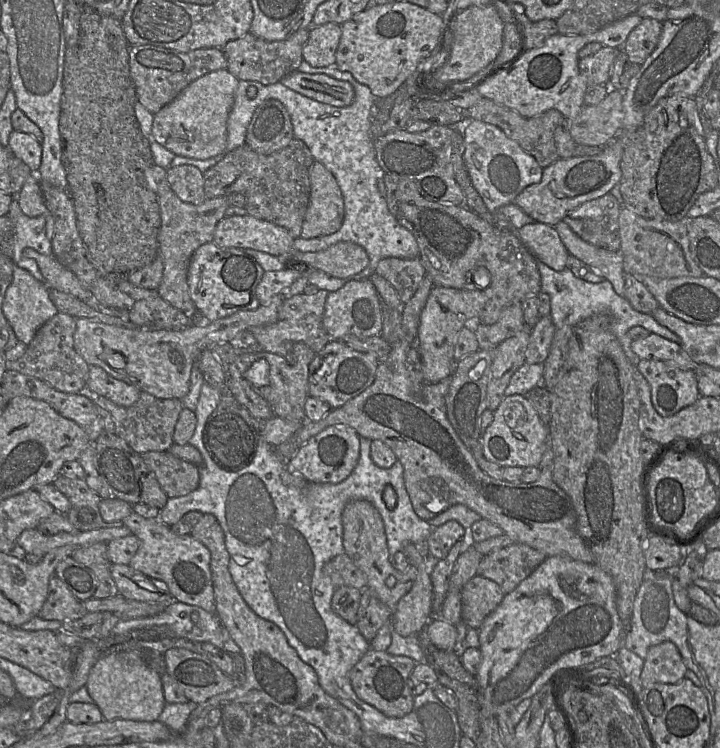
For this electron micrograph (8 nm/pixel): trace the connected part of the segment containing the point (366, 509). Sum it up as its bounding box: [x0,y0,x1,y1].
[342,500,417,612]

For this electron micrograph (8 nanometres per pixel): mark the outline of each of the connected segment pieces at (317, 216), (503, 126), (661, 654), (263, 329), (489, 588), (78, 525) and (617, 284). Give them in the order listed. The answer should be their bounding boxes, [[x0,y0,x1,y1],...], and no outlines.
[[300,162,344,239],[465,97,564,168],[640,641,687,688],[247,289,331,354],[461,574,504,629],[52,474,123,531],[555,220,625,296]]

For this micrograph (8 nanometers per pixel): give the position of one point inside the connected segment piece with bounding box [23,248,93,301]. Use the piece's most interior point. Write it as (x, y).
(56, 277)

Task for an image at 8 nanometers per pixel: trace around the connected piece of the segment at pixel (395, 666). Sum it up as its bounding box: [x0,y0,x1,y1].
[349,648,417,718]

